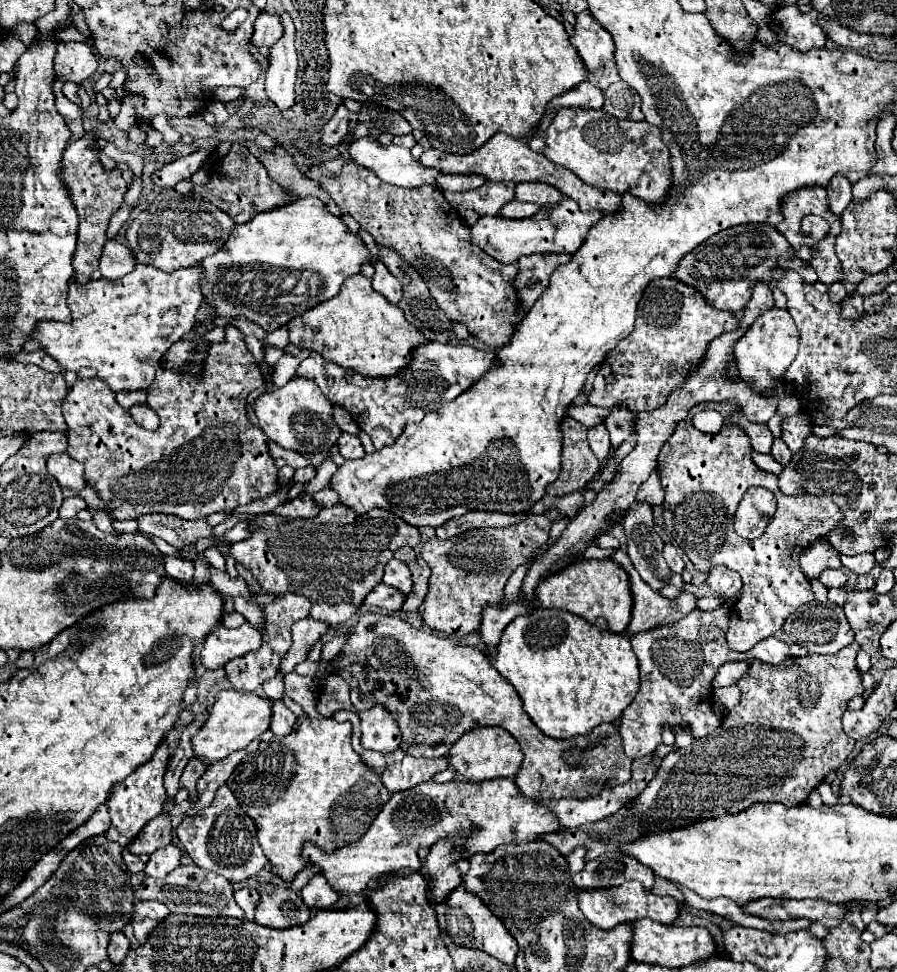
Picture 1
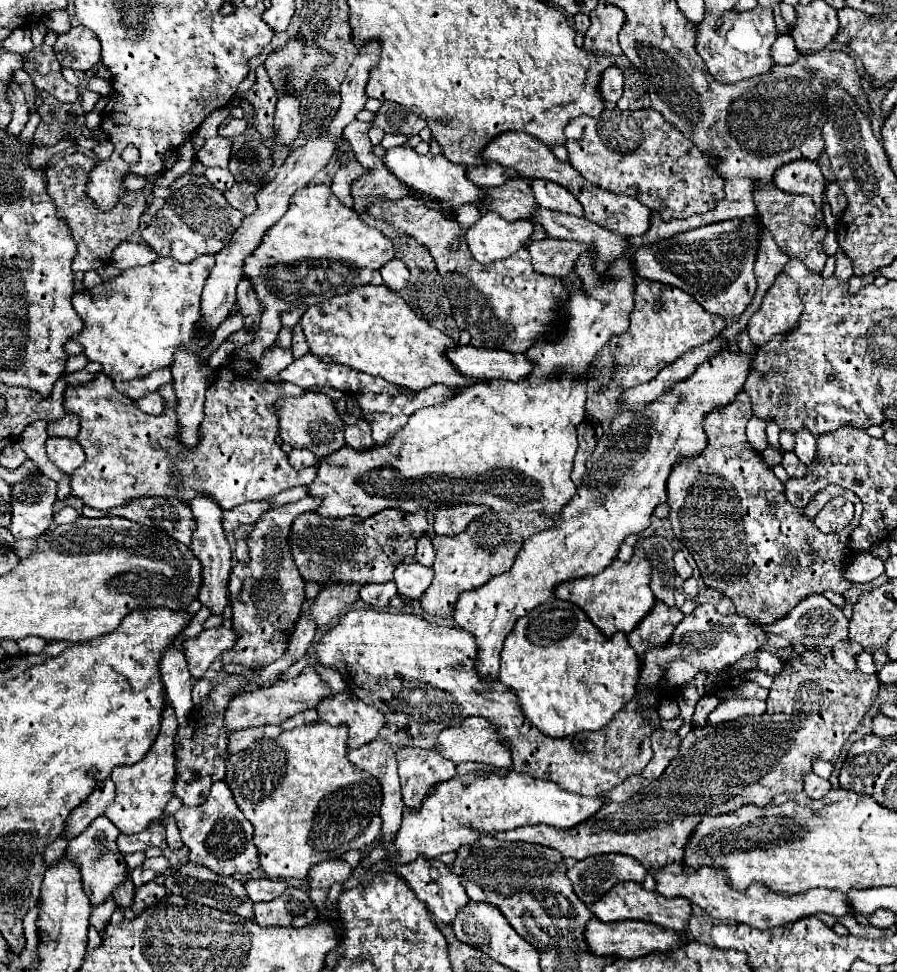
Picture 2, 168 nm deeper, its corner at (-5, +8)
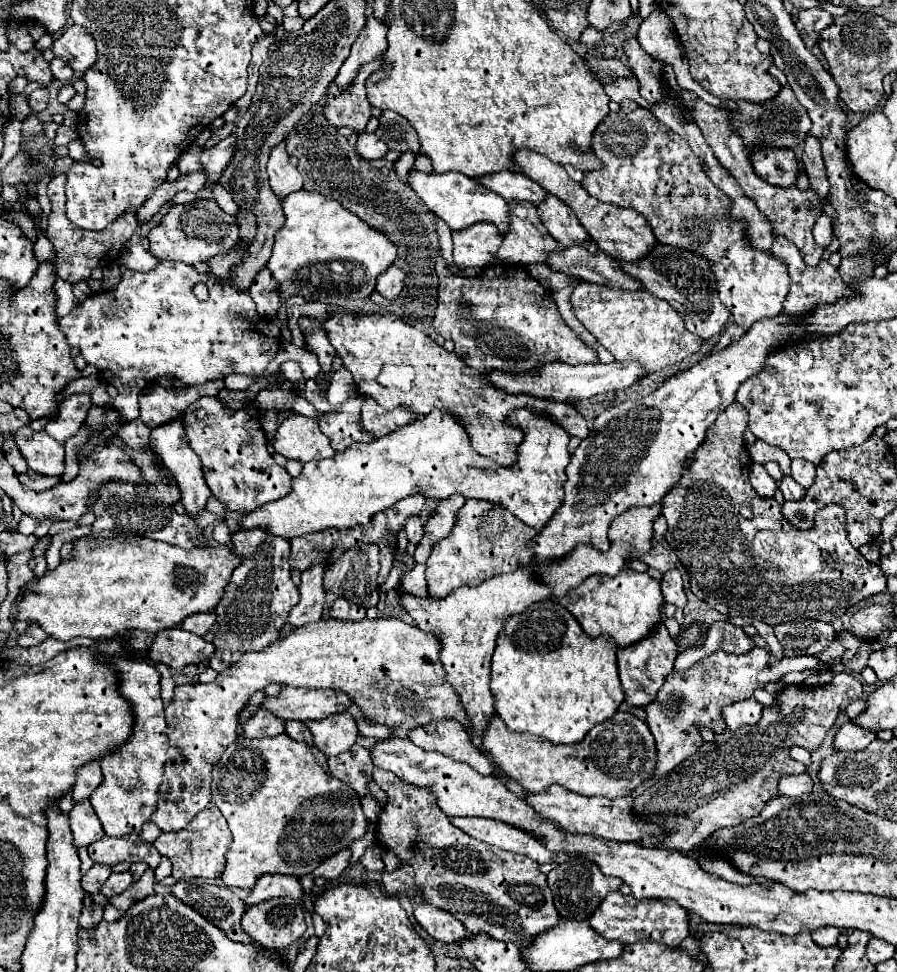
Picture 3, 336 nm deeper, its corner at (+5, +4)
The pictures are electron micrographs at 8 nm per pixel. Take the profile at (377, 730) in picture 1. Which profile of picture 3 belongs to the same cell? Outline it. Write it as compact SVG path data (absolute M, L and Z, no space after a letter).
M346 711L328 715L320 721L308 721L306 725L312 731L314 745L320 747L326 755L338 755L342 751L348 751L358 737L356 721Z

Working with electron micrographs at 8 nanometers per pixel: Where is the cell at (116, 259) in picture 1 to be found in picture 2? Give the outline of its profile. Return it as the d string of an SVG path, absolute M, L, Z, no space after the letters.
M120 243L114 249L112 255L112 265L118 269L130 269L130 267L138 267L138 265L150 265L158 259L158 255L146 245L146 243Z

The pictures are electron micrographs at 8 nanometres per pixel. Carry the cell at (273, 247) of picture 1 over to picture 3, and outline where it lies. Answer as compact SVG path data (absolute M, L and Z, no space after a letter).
M294 191L282 199L286 223L276 231L272 257L266 269L278 281L282 301L302 297L328 305L350 305L374 291L376 277L396 259L396 245L374 231L332 197L312 191Z

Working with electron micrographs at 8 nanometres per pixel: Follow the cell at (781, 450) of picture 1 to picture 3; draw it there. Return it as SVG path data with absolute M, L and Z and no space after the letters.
M784 475L784 477L782 477L778 489L782 491L784 499L802 499L802 495L806 493L806 489L800 487L800 485L790 477L790 475Z

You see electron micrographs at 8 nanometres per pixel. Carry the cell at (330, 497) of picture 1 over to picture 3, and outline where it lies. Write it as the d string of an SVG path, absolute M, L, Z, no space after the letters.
M236 531L232 537L232 553L240 555L242 565L234 569L230 583L224 589L218 613L218 631L214 633L216 651L210 655L210 667L218 673L234 665L248 651L262 651L274 643L286 623L288 611L300 601L298 587L290 579L290 543L266 531Z

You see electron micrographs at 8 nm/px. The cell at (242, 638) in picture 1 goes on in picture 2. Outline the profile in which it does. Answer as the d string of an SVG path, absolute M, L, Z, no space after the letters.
M224 625L214 629L204 629L194 639L186 639L182 643L182 649L184 649L188 671L192 673L192 677L202 677L218 655L234 647L236 639L238 635L234 635L234 631Z

